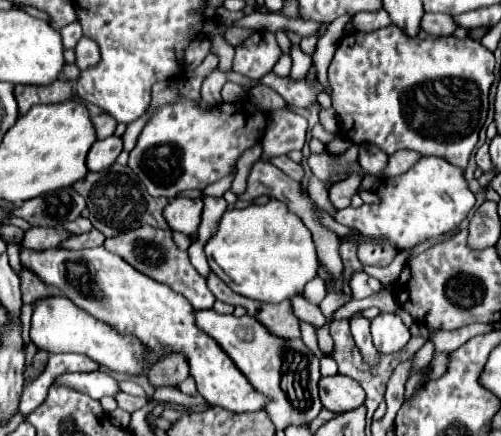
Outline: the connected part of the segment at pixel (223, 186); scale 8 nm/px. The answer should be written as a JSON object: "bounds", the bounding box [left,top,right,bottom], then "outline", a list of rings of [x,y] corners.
{"bounds":[201,174,235,198],"outline":[[[235,174],[225,176],[225,178],[217,180],[215,184],[211,184],[211,186],[207,186],[207,188],[203,188],[203,190],[201,190],[201,198],[209,198],[209,196],[223,196],[223,194],[229,190],[229,186],[231,186],[233,176],[235,176]]]}

